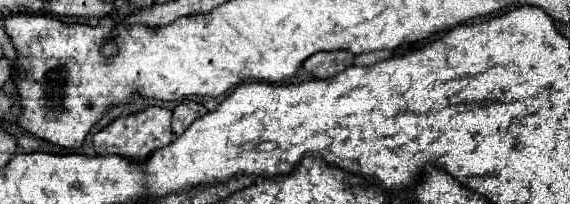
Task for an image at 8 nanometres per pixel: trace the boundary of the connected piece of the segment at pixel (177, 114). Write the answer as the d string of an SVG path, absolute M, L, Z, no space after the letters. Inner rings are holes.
M181 102L173 108L173 120L171 124L173 126L179 126L179 128L185 128L187 124L193 122L193 118L201 118L207 114L207 108L199 102Z

